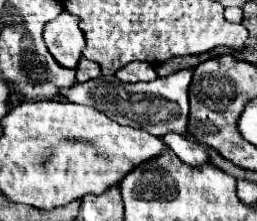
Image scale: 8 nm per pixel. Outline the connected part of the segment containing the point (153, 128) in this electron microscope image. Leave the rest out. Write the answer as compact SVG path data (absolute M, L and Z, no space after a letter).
M177 71L167 77L157 77L151 83L121 83L117 77L91 79L87 83L75 83L71 89L63 89L61 97L73 103L91 105L105 115L109 115L119 125L141 127L143 131L163 137L167 133L187 135L189 125L189 99L187 89L191 81L191 71Z

